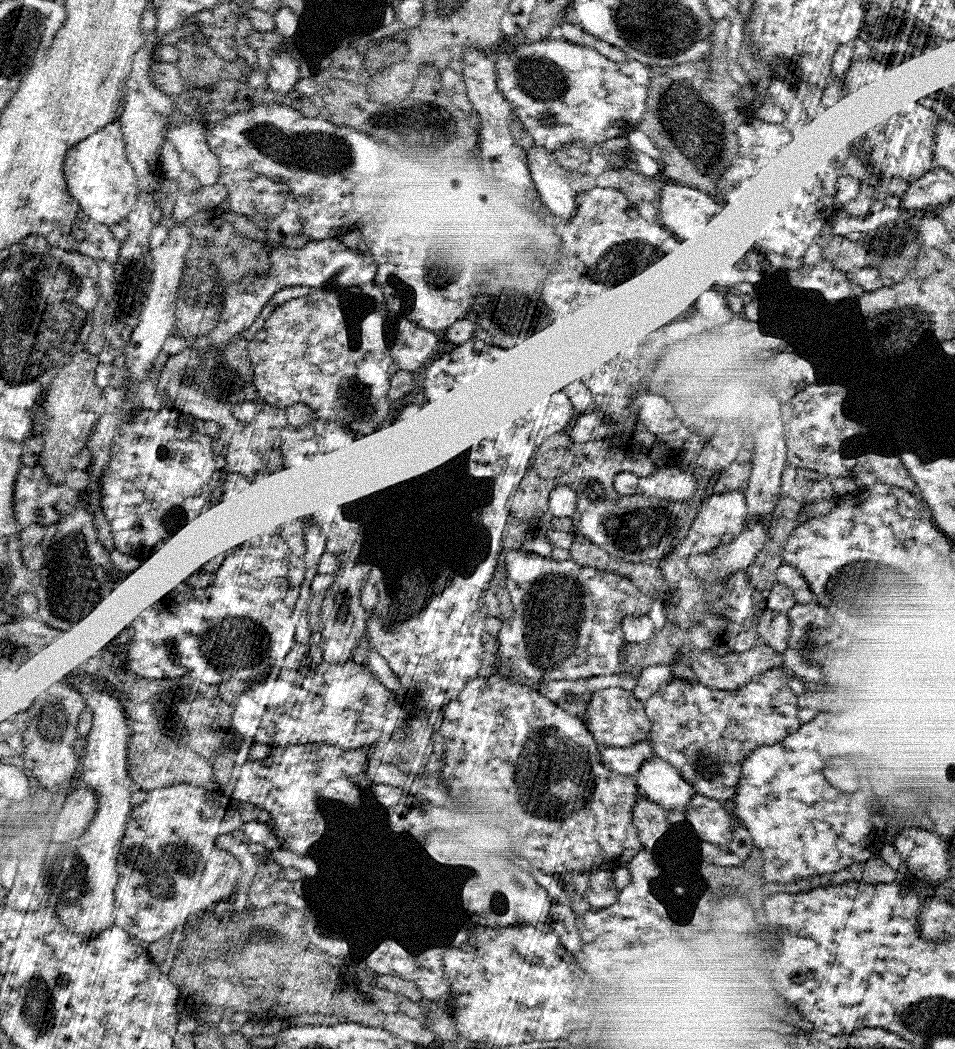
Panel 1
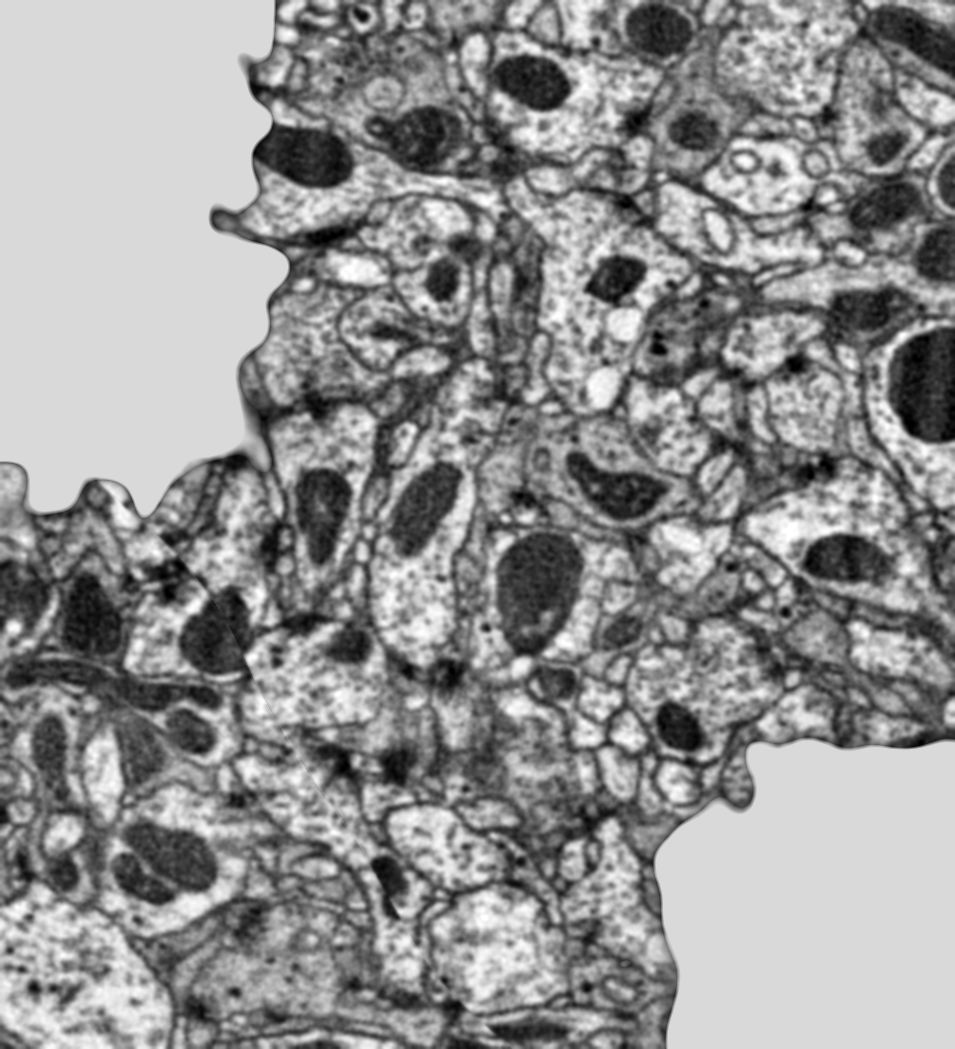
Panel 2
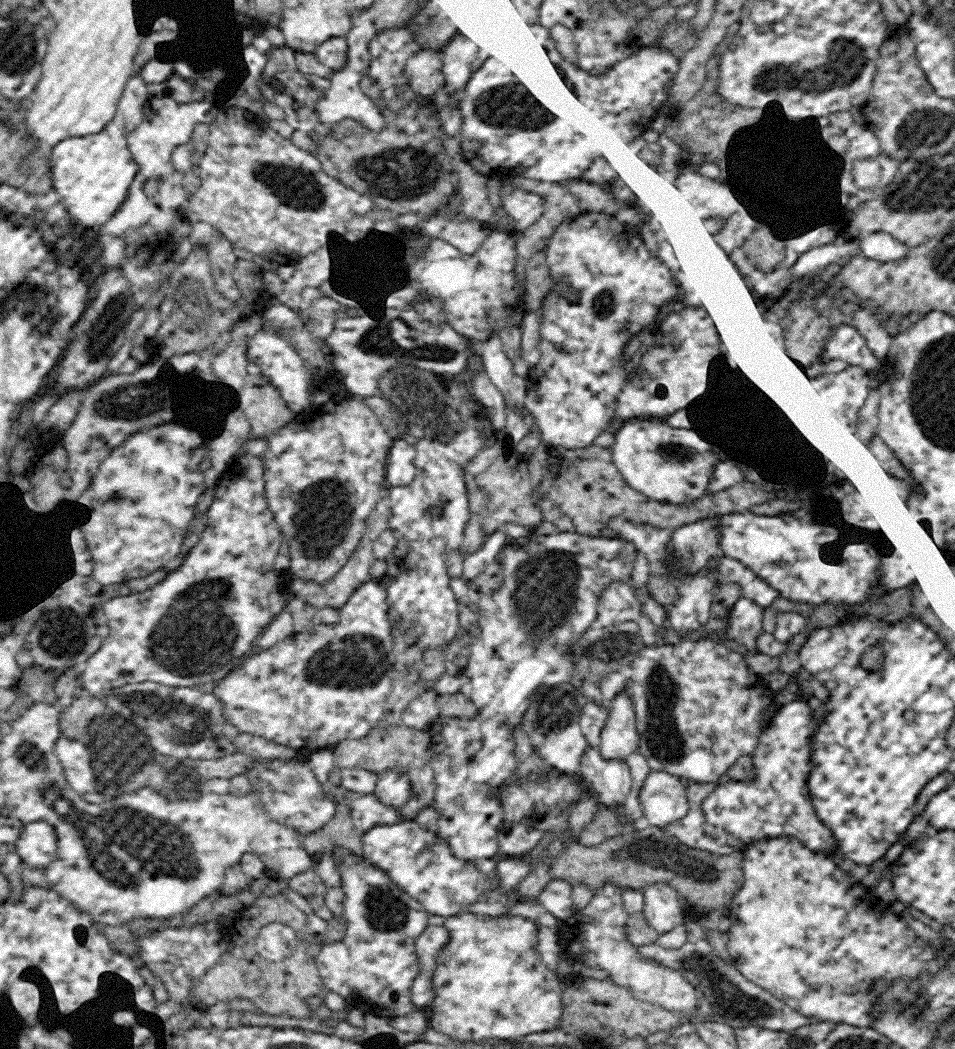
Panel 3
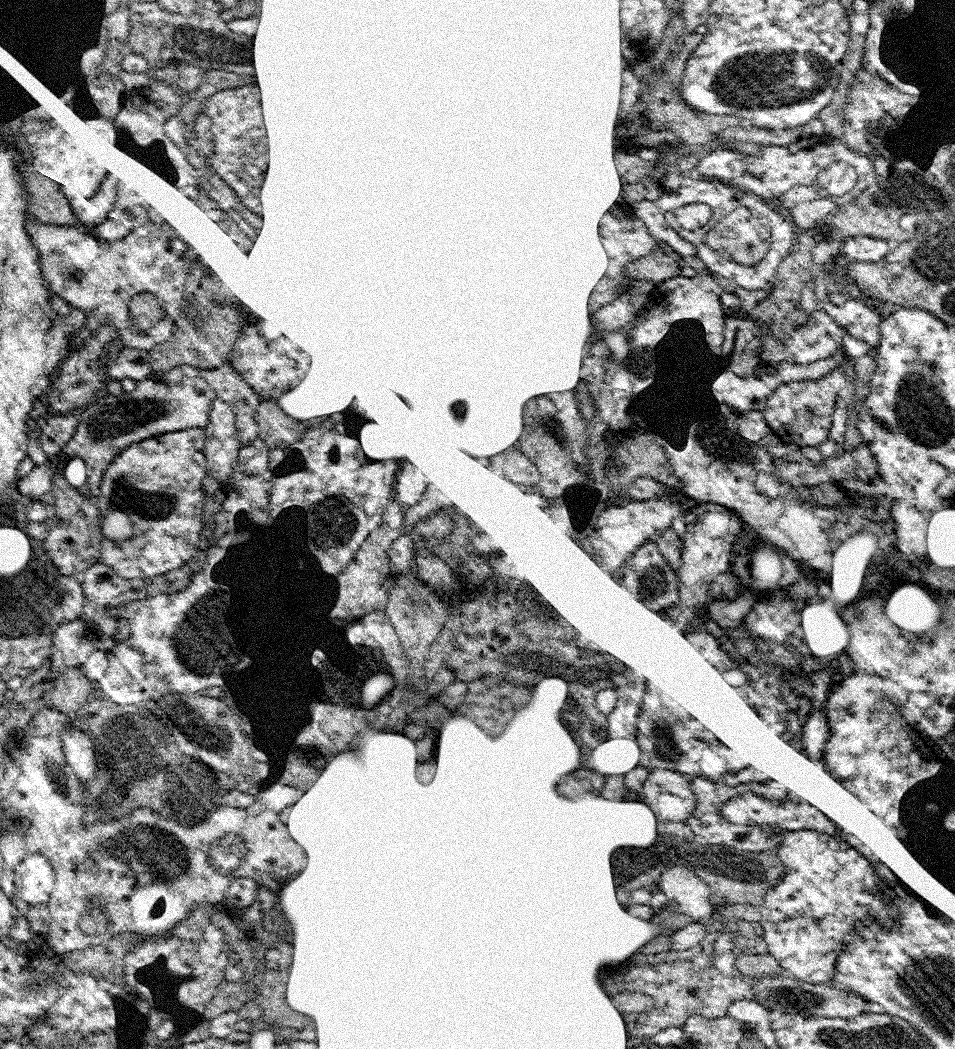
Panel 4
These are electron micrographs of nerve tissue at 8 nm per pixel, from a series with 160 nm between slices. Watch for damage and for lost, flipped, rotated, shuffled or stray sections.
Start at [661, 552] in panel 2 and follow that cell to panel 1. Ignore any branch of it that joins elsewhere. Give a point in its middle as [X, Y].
[712, 567]

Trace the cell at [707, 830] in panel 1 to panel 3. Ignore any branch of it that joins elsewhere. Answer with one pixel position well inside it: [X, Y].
[662, 799]

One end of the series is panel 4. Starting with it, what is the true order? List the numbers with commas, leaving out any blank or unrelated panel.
4, 3, 2, 1

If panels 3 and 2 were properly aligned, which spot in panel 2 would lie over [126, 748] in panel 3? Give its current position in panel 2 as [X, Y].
[148, 747]

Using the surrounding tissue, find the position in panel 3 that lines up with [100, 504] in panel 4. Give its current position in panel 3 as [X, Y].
[82, 497]

